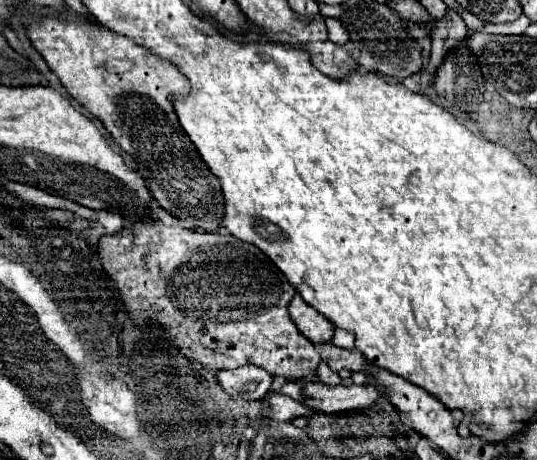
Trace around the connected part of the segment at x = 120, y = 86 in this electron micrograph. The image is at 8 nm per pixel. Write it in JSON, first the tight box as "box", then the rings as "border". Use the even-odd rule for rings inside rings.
{"box":[28,18,224,230],"border":[[[34,18],[28,36],[68,94],[96,116],[116,144],[138,164],[152,198],[168,214],[186,220],[194,228],[220,230],[224,214],[220,182],[202,162],[174,114],[174,98],[190,94],[186,76],[170,62],[156,58],[148,48],[100,24]]]}

